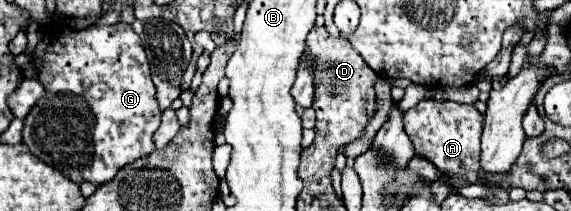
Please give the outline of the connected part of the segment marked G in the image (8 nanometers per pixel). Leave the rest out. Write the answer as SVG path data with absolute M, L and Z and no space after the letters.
M119 22L115 26L89 26L83 30L43 30L33 52L33 62L39 72L39 82L45 88L45 96L23 120L23 142L45 164L61 170L77 184L107 184L123 166L155 152L153 134L161 124L159 106L145 48L131 26L123 26L123 22Z

